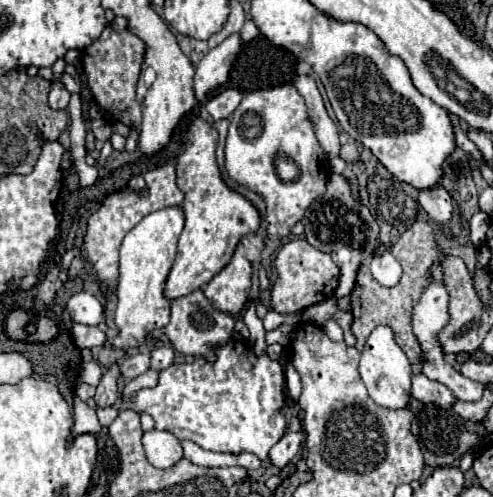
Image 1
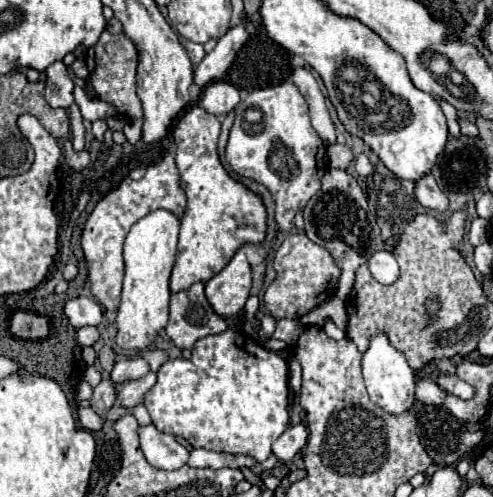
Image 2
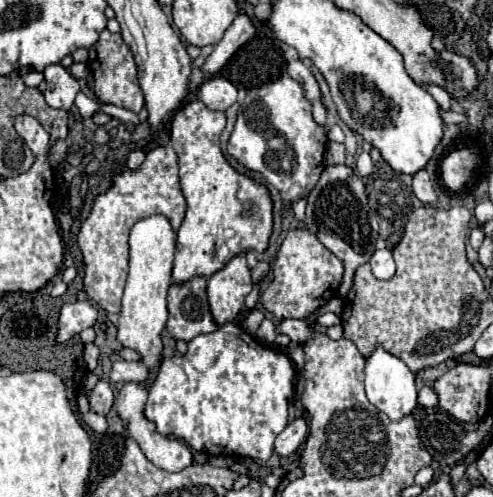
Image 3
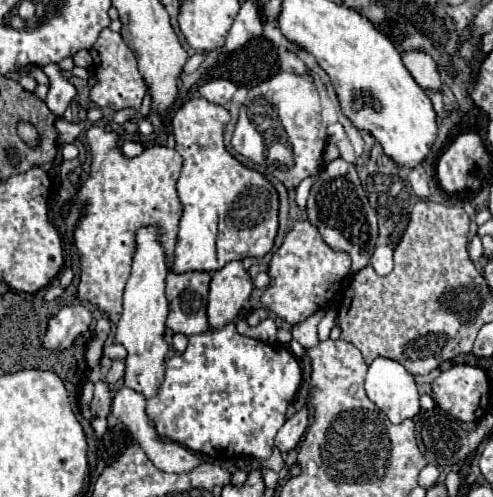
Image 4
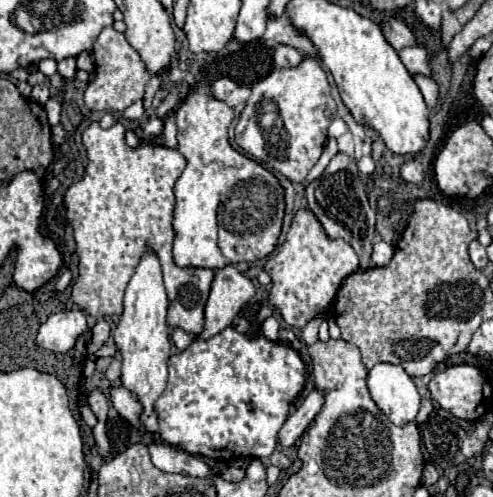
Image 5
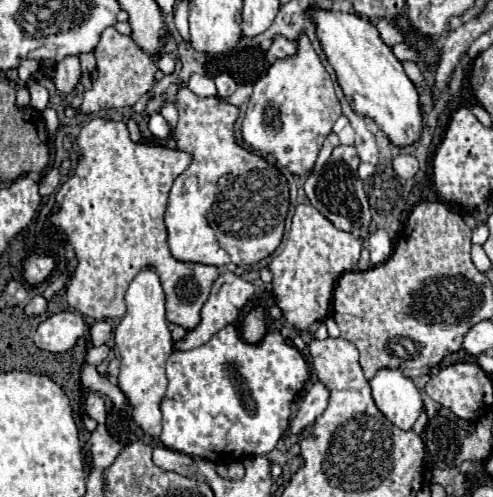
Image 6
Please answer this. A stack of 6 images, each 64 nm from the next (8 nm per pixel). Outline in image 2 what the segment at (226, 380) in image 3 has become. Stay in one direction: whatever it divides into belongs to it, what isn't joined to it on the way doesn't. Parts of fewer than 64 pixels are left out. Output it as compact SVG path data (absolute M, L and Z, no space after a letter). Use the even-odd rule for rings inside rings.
M230 328L224 334L206 336L192 348L190 360L168 360L158 370L158 382L146 392L144 406L160 432L180 436L194 448L248 454L258 462L264 462L270 456L272 444L288 428L288 364L280 354L260 346L250 334L238 332L240 330Z

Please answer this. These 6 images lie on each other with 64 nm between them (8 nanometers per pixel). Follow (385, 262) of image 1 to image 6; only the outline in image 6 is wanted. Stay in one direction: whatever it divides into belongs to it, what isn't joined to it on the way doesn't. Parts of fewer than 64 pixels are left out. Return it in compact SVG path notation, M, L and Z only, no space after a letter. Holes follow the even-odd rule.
M378 230L378 232L370 234L370 238L366 242L366 248L370 250L370 262L372 262L372 266L378 266L378 264L386 262L388 256L392 254L392 242L388 240L388 236L386 236L384 230Z

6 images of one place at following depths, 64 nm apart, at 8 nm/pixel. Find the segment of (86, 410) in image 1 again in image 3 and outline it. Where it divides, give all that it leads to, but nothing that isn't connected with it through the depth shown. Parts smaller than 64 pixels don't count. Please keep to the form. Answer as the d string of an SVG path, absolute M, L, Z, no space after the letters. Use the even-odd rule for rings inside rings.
M88 412L88 414L84 414L82 418L84 418L84 422L86 422L94 432L106 432L108 424L104 416Z

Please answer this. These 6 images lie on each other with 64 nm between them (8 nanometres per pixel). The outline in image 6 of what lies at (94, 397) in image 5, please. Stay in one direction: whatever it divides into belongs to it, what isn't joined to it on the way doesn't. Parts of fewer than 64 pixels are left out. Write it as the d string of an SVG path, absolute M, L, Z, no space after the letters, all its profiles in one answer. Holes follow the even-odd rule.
M90 392L86 396L86 414L92 416L98 424L102 424L106 420L106 406L104 406L104 400L100 394Z

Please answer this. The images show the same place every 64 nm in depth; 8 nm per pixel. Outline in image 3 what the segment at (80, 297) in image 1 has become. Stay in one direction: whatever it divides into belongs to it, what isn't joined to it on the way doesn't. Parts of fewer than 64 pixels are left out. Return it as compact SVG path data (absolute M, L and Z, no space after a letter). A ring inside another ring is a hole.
M78 300L74 304L64 304L58 320L58 342L68 342L74 334L90 328L98 322L98 310L90 300Z

